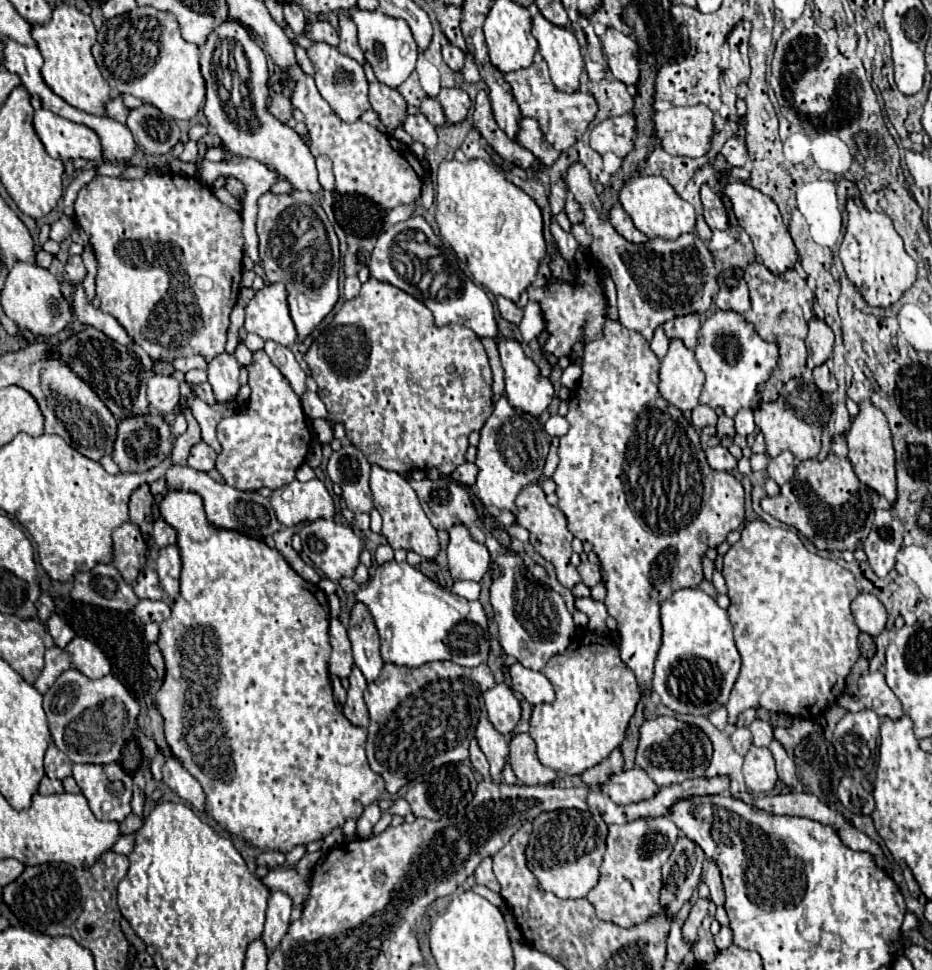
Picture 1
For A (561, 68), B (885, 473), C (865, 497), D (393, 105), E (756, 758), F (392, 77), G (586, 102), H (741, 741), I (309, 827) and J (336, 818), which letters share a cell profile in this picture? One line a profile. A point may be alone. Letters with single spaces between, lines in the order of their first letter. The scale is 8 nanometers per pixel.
A
B
C
D
E
F
G
H
I J

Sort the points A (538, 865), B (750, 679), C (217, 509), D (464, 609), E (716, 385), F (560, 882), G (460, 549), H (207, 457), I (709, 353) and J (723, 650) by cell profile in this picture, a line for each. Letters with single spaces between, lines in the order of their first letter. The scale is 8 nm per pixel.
A F
B
C
D
E I
G
H
J

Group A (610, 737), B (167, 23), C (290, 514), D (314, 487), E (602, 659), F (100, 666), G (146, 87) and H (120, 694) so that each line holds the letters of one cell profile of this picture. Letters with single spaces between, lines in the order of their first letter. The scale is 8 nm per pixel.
A E
B G
C D
F
H

